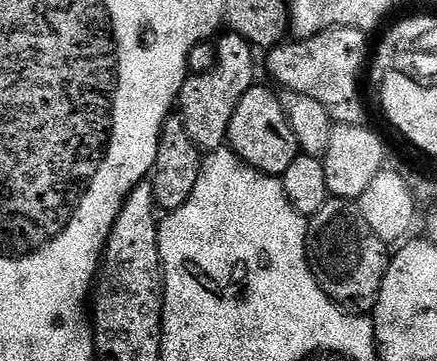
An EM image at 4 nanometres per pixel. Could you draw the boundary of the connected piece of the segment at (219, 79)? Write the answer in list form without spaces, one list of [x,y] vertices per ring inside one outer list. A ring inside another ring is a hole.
[[[233,32],[223,33],[217,39],[216,49],[218,61],[215,62],[214,67],[205,70],[203,74],[191,73],[186,83],[182,85],[176,103],[188,136],[203,152],[220,150],[227,145],[232,112],[236,112],[236,104],[240,104],[240,96],[244,96],[248,88],[256,85],[254,78],[256,50],[242,35]]]

